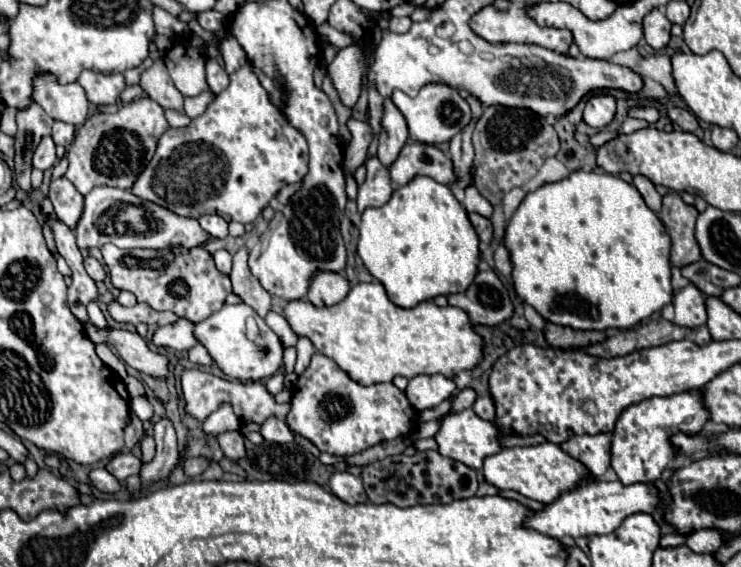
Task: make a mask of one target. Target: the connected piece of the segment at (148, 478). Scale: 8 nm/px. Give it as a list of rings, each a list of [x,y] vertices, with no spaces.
[[[161,418],[155,424],[153,436],[155,436],[155,442],[157,442],[157,454],[155,454],[155,458],[149,464],[145,464],[141,468],[141,480],[143,480],[143,484],[161,482],[163,478],[169,476],[169,472],[179,462],[175,430],[173,430],[173,424],[167,418]]]

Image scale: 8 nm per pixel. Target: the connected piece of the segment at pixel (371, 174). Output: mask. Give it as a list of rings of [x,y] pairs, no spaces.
[[[369,158],[365,166],[367,166],[367,180],[363,186],[359,186],[359,194],[357,194],[359,212],[363,212],[369,206],[387,204],[387,200],[393,194],[389,168],[385,168],[377,158]]]

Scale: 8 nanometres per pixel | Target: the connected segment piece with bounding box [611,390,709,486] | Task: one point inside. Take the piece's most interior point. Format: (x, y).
(639, 451)

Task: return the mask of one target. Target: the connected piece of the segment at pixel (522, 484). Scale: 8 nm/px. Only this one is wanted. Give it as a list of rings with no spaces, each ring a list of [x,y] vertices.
[[[543,442],[537,446],[515,446],[515,448],[505,448],[503,452],[491,454],[483,462],[483,476],[485,480],[499,488],[499,490],[515,490],[521,496],[533,498],[537,502],[551,502],[559,496],[559,492],[573,490],[579,486],[579,480],[587,480],[587,472],[583,472],[583,464],[577,460],[571,460],[557,444]]]

